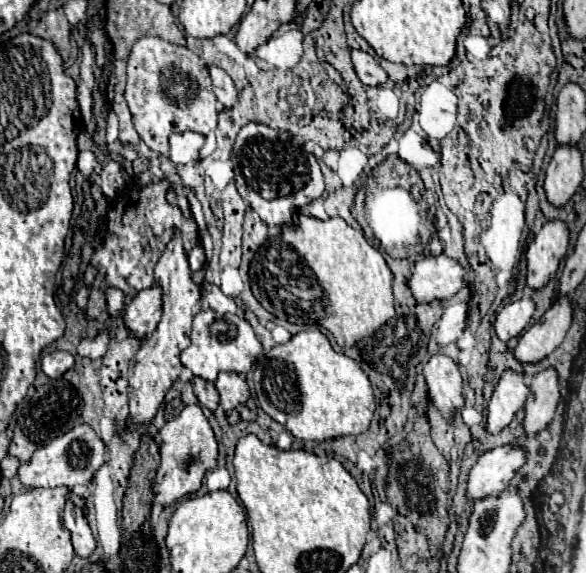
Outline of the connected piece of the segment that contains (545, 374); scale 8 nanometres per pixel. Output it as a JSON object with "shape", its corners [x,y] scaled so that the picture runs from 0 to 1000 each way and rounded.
{"shape":[[[932,644],[925,651],[918,651],[908,661],[908,675],[904,675],[904,689],[898,696],[894,717],[894,756],[901,763],[928,752],[949,717],[956,696],[956,672],[952,672],[952,654],[945,644]]]}

